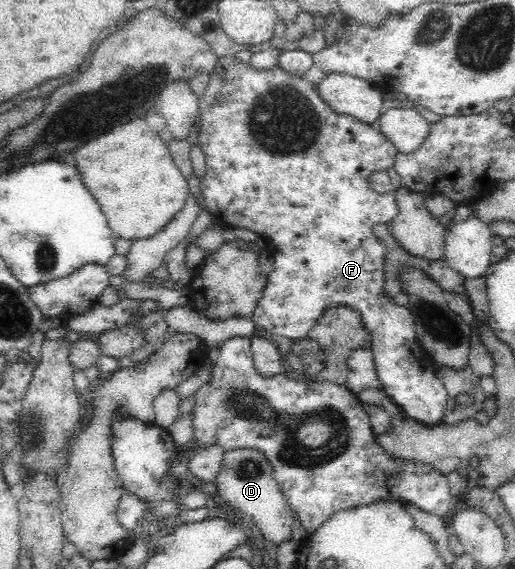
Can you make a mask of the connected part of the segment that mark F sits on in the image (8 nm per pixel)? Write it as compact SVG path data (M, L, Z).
M235 55L218 57L214 72L210 74L210 80L204 90L203 95L198 97L199 133L197 142L203 151L206 164L206 174L200 181L206 209L209 210L210 216L213 216L217 222L221 222L226 227L239 227L253 231L260 240L267 240L269 243L267 248L276 253L276 264L273 265L273 270L268 274L262 297L258 300L252 314L252 321L257 327L264 328L276 337L284 337L288 343L291 343L307 337L309 330L316 325L319 317L327 308L335 305L349 305L349 307L357 309L361 313L365 330L370 336L369 347L373 351L373 363L375 363L375 369L377 369L381 390L385 391L409 418L415 419L429 428L437 426L445 416L448 401L447 391L443 386L443 381L436 375L435 368L437 366L434 364L434 360L421 357L423 352L421 352L421 348L415 341L416 326L411 311L406 305L394 303L393 299L384 292L383 256L385 248L377 240L375 234L372 233L372 228L376 224L393 220L397 216L397 212L399 212L394 190L390 193L379 194L369 187L369 176L373 172L393 168L393 164L397 160L397 154L399 154L397 147L381 133L381 129L376 125L363 123L363 121L351 117L351 115L339 114L331 109L318 94L317 83L314 84L306 80L302 75L287 73L279 65L275 65L272 69L261 70L251 67L249 61L242 62Z

